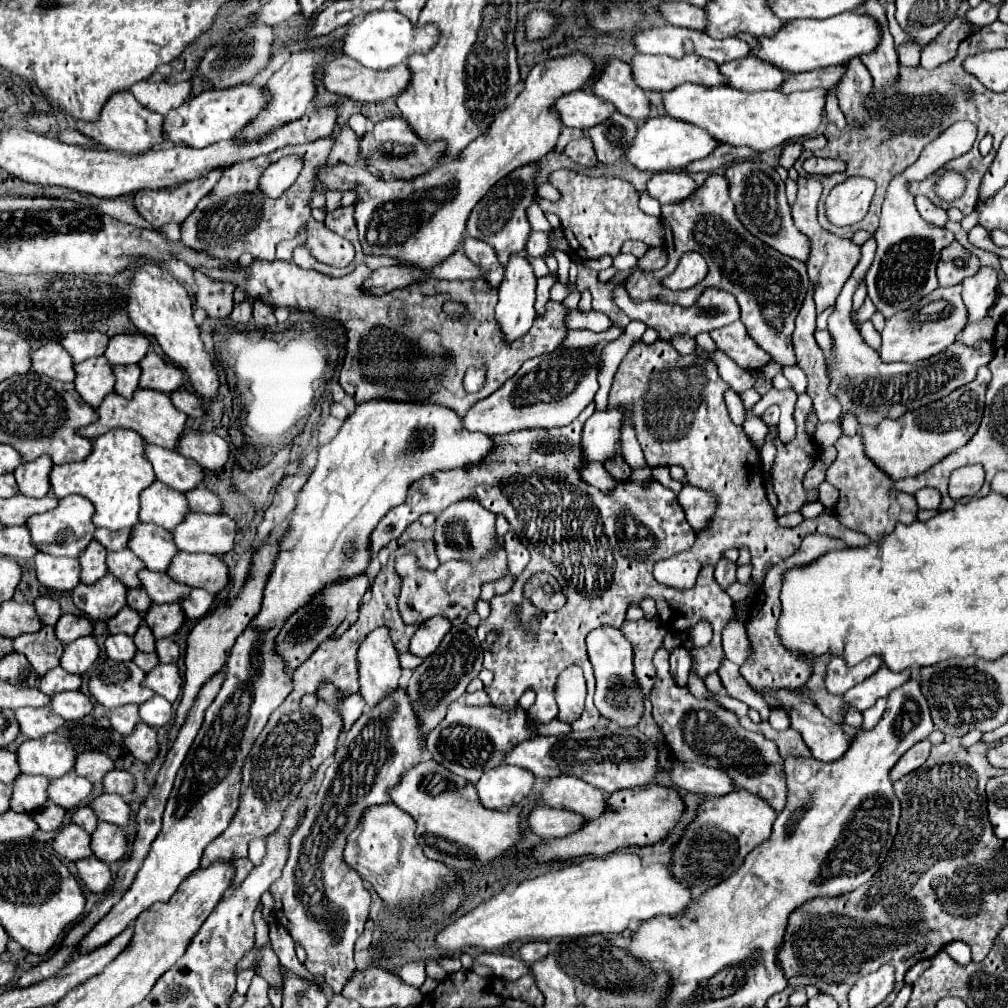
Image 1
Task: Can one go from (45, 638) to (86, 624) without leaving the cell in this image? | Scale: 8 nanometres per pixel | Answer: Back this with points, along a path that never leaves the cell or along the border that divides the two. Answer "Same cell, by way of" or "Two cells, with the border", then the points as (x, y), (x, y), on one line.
Two cells, with the border (55, 626), (57, 640), (62, 641), (62, 643), (64, 643), (65, 646)

